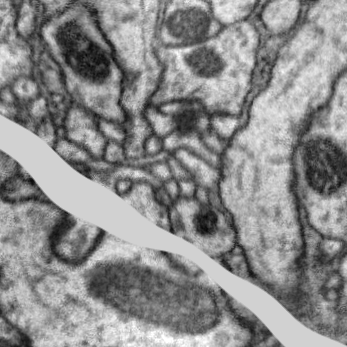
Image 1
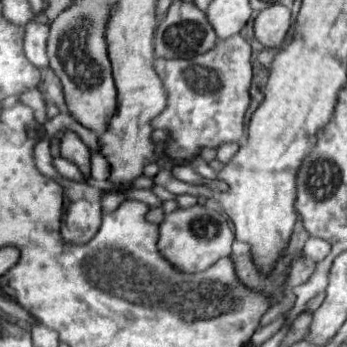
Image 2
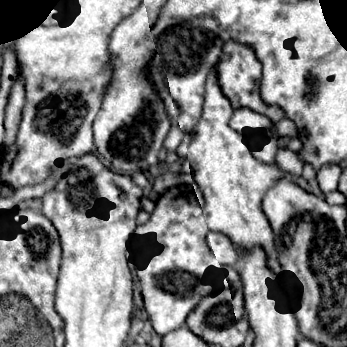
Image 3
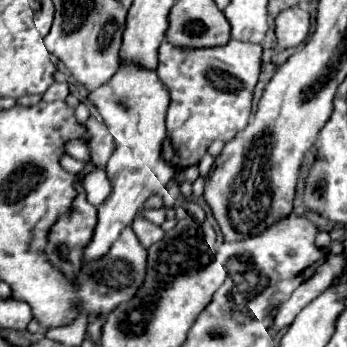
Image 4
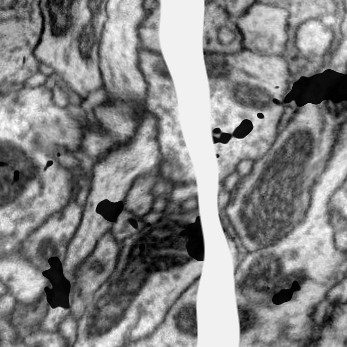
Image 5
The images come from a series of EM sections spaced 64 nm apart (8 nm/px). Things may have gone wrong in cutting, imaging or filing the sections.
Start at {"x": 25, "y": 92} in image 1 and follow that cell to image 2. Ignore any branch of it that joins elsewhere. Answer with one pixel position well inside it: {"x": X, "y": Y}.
{"x": 34, "y": 99}

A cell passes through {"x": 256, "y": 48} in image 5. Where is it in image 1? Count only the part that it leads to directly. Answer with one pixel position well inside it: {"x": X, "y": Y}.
{"x": 232, "y": 0}

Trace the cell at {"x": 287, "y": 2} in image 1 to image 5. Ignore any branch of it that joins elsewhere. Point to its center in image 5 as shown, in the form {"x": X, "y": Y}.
{"x": 314, "y": 38}

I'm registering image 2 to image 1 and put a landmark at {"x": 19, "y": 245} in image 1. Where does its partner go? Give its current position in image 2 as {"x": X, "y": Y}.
{"x": 33, "y": 227}

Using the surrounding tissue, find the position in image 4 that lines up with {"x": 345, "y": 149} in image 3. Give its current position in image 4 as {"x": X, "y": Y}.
{"x": 22, "y": 114}

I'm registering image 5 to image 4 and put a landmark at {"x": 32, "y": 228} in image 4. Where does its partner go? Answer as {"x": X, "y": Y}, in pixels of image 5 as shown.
{"x": 24, "y": 229}

